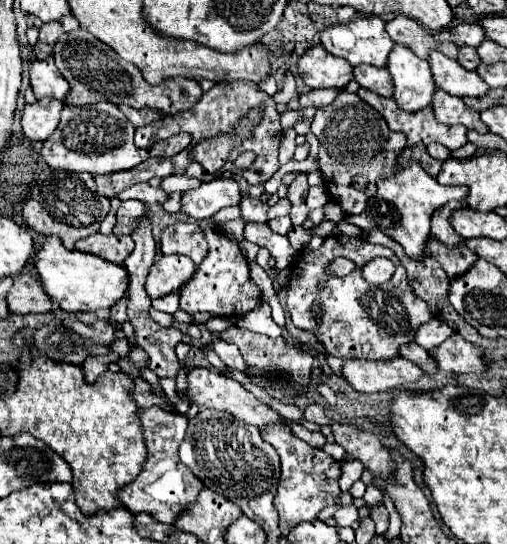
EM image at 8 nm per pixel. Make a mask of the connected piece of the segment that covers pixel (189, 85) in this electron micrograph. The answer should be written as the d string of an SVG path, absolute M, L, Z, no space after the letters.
M83 27L71 33L63 33L59 37L59 43L53 49L53 57L55 57L57 69L71 85L69 95L63 99L65 105L79 107L87 103L109 101L113 105L129 105L135 109L151 107L151 109L161 109L165 115L175 115L193 107L201 97L199 83L193 79L185 79L185 77L165 79L159 85L149 85L133 63L119 59L119 55L109 45L93 37Z

